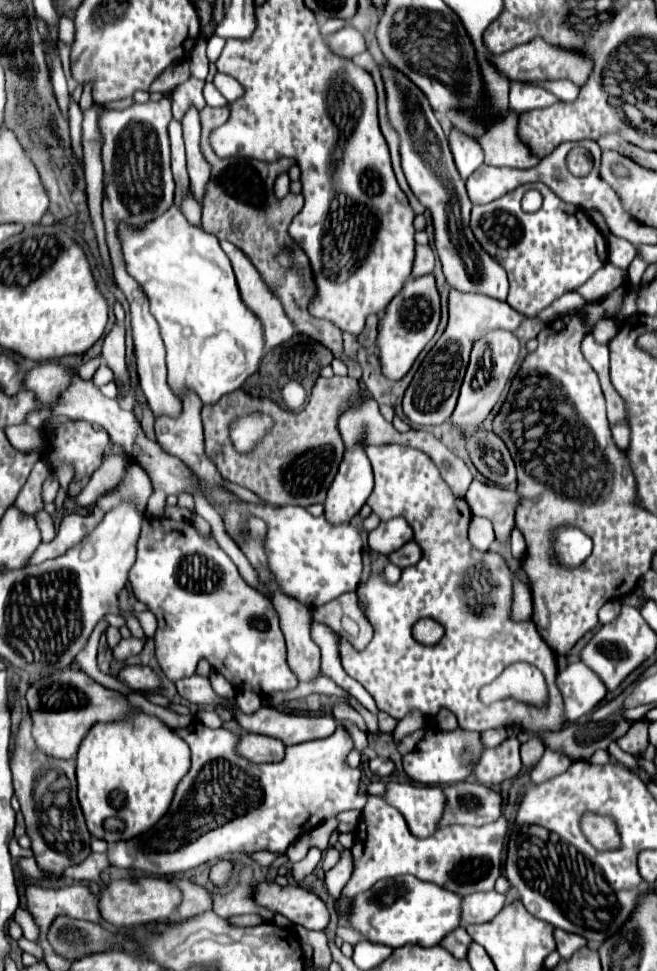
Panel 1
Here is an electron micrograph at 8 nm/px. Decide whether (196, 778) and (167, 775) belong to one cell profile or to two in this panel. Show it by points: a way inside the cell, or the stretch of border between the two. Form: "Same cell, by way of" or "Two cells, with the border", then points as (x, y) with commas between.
Two cells, with the border (165, 815), (170, 809), (178, 784), (191, 770), (191, 750), (188, 744), (180, 737)

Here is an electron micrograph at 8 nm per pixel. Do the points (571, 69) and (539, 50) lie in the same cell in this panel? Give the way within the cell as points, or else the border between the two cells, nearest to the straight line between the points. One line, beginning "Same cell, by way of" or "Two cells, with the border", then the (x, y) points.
Same cell, by way of (559, 53)

